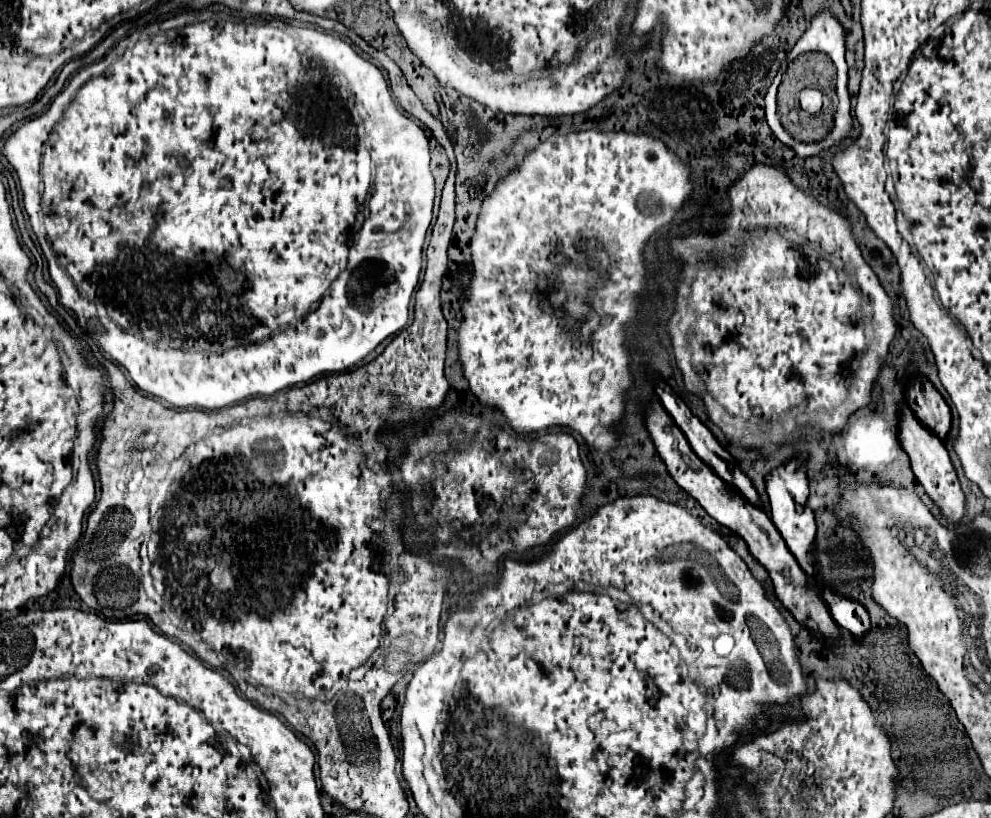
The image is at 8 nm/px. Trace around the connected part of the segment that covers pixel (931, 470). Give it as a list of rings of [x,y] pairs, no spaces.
[[[903,411],[903,417],[899,421],[899,439],[903,449],[907,451],[909,459],[911,459],[911,467],[913,473],[919,481],[919,485],[925,489],[925,493],[931,497],[931,501],[939,507],[941,515],[951,521],[951,523],[959,523],[965,517],[965,493],[961,491],[955,467],[949,459],[949,453],[943,445],[943,441],[939,437],[935,437],[929,429],[925,429],[909,411]]]

